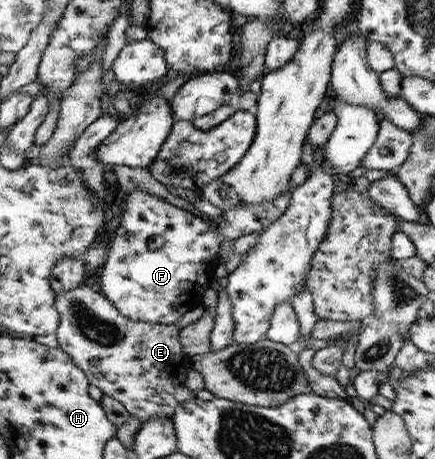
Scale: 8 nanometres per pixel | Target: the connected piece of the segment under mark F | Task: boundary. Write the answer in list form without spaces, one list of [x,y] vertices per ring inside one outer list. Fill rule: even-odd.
[[[300,164],[294,176],[291,176],[291,188],[274,200],[222,210],[219,218],[212,218],[218,222],[218,232],[214,232],[210,223],[206,224],[202,218],[196,218],[186,209],[176,207],[156,195],[144,191],[128,194],[110,258],[100,276],[101,292],[132,320],[165,325],[178,323],[182,314],[205,306],[203,294],[215,276],[222,240],[236,240],[258,233],[278,220],[291,203],[291,192],[308,180],[310,172],[312,170],[306,165]]]

